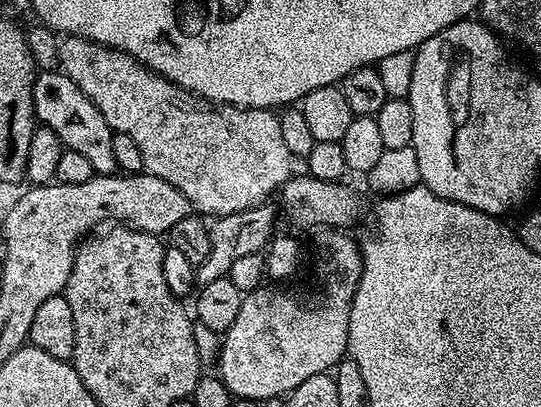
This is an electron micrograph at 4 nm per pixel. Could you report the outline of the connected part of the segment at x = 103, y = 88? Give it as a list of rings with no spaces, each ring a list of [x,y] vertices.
[[[65,37],[59,43],[59,48],[59,69],[63,70],[66,76],[70,76],[70,80],[74,80],[74,84],[78,84],[78,88],[82,88],[82,92],[95,104],[98,112],[102,112],[106,124],[110,124],[113,132],[130,136],[130,140],[134,140],[134,144],[138,144],[139,150],[142,151],[144,170],[166,180],[166,184],[174,184],[174,188],[178,188],[178,192],[182,192],[182,196],[186,196],[188,203],[201,215],[209,216],[208,214],[212,214],[211,216],[221,218],[222,216],[230,216],[230,212],[242,212],[246,208],[265,205],[271,199],[268,197],[271,194],[273,197],[280,187],[293,177],[294,159],[292,153],[286,148],[286,143],[282,141],[282,124],[279,113],[272,110],[248,110],[245,106],[227,106],[221,102],[208,102],[196,94],[191,94],[189,90],[182,89],[178,84],[166,80],[161,74],[155,74],[149,66],[144,66],[136,58],[130,57],[129,54],[123,54],[121,50],[113,50],[111,46],[91,42],[88,38]]]

